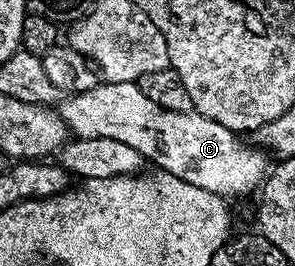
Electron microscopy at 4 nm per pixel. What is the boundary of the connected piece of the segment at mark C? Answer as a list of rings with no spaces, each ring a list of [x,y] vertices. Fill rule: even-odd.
[[[132,81],[99,83],[90,91],[67,96],[56,110],[75,138],[103,137],[116,139],[116,143],[128,143],[128,147],[136,147],[147,162],[155,161],[161,172],[176,175],[176,179],[184,183],[204,187],[227,199],[242,197],[254,188],[255,192],[268,173],[265,155],[245,145],[242,142],[245,140],[231,129],[220,127],[220,123],[196,112],[181,113],[156,107]]]

